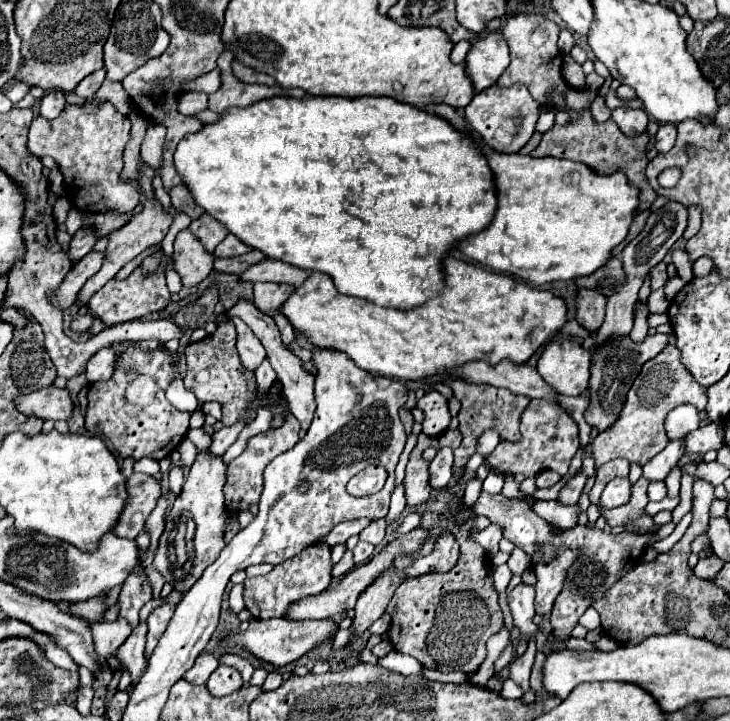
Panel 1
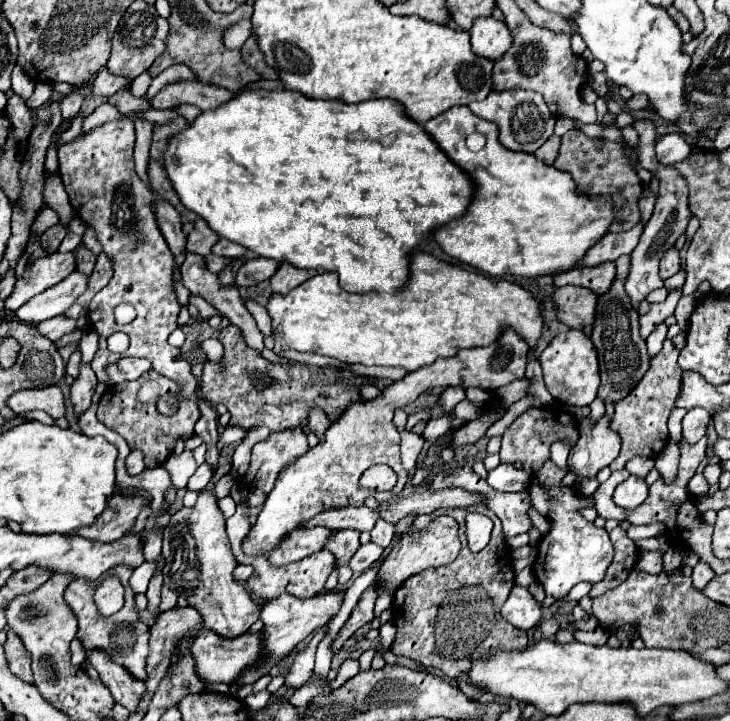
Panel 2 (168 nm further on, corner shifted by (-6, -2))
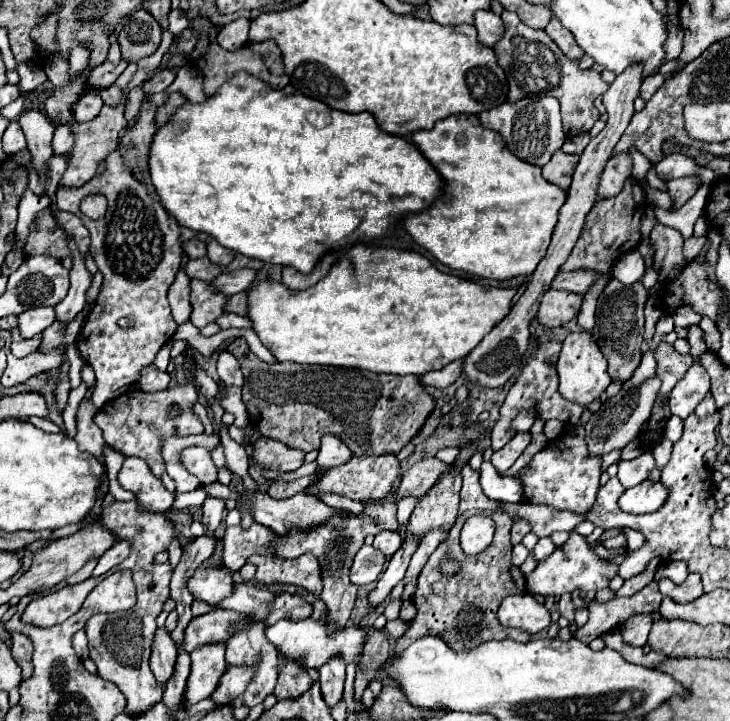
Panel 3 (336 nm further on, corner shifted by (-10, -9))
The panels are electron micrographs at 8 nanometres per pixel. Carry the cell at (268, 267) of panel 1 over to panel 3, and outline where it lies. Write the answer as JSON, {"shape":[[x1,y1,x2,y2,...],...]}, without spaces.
{"shape":[[242,268,242,270,232,272,232,274,230,274,230,272,222,272,220,278,216,278,214,286,216,286,220,292,232,296,232,294,238,294,238,292,246,292,246,290,252,286,254,280,256,280,256,270]]}

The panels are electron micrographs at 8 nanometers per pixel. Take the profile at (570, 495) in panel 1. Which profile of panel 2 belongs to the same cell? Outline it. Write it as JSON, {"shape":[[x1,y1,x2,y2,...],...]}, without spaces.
{"shape":[[604,415,596,423,590,421,590,417,584,417,578,421,580,439,576,447,588,449,588,471,584,477,594,477,602,467,610,465,620,451,620,435,612,431,610,417]]}

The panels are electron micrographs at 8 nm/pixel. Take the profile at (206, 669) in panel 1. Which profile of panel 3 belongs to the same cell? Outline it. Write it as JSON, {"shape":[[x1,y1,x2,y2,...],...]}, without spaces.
{"shape":[[158,628,154,646,152,646,152,656,150,656,150,668,162,686,166,686,166,682,174,672,176,656,178,656,178,650,170,638,170,632,166,628]]}

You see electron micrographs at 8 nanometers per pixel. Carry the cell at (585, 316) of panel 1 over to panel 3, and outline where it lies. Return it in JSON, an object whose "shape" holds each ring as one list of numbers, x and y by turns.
{"shape":[[548,290,540,302,538,308,538,322,546,328,558,328,568,324,578,316,582,308,582,296,572,292,560,292,560,290]]}

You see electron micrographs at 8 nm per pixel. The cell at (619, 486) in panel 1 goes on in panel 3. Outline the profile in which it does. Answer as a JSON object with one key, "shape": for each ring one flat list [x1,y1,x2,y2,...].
{"shape":[[644,480,642,484,626,490,620,500,618,506,620,510,628,512,628,514,648,514,654,512,656,508,660,508,666,500,668,492,660,482,650,482]]}

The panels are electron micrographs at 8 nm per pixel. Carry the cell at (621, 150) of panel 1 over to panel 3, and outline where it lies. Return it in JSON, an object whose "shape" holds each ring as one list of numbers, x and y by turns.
{"shape":[[632,178,626,180,620,194,598,200,596,206,592,206,592,210,588,212,582,234,580,234,576,246,572,248,568,260,562,264,562,270,590,268,596,272,608,272,622,254,630,252,632,248,636,248,640,244,640,218,646,208,644,200,646,200,644,190]]}

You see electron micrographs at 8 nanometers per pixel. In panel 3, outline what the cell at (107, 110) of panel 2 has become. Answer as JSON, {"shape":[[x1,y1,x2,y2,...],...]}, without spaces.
{"shape":[[56,126,54,142,52,142,54,152,64,154,64,152,68,152,68,148,72,148,72,144,74,144,74,132,68,126]]}

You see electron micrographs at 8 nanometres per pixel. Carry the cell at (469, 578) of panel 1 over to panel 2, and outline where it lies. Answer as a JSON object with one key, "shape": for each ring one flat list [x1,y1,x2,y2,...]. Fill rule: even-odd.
{"shape":[[486,505,435,511,440,513,436,517,448,515,457,521,462,549,458,559,452,561,448,567,432,567,428,571,420,571,408,577,408,581,404,581,402,587,396,591,392,601,396,637,390,651,394,655,404,655,416,663,422,663,424,667,436,667,444,671,444,675,462,683,462,689,470,699,476,699,476,695,482,695,484,691,462,681,466,679,470,663,490,649,524,649,528,645,526,633,512,627,500,615,500,607,514,587,514,559,510,547,504,541,500,519],[469,511,482,511,494,521,492,539,480,553,472,553,466,545,464,518]]}

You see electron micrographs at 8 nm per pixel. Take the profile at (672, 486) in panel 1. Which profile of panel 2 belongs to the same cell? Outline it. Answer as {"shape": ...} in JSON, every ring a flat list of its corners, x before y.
{"shape":[[668,443,656,457,656,469,660,471,660,475,666,481,672,481,678,473,678,457,680,457,680,449,674,443]]}

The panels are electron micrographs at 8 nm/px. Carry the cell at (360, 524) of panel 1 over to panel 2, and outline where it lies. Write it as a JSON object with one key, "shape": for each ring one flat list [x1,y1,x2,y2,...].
{"shape":[[324,527,296,529,296,531,292,531,292,535,288,535,284,545,280,545,280,549,276,549,276,551,272,551,272,555,268,555,268,559,276,567,298,561,298,559,304,559,306,555,312,555,312,553,320,551,324,547,324,541,332,533,334,531,328,531]]}

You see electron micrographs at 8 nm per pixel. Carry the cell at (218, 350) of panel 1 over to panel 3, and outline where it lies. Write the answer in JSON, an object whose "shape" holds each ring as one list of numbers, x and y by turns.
{"shape":[[240,336,232,340,226,348,242,366,244,372,244,392,242,402,250,414,250,424,268,438,286,442,300,450,318,450,322,434,330,432,338,436,356,456,380,456,386,452,400,452,406,442,422,428,424,420,434,408,434,400,424,392,418,376,394,376,394,374,374,374,358,368,336,368,336,366,310,366,296,362,266,364,256,354,250,352,246,340]]}

